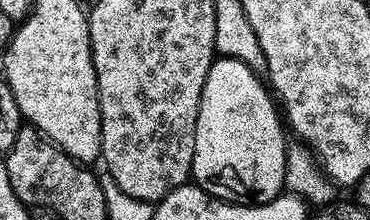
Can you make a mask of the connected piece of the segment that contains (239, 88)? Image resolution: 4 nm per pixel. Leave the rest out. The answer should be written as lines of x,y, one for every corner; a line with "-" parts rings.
220,57
211,65
199,109
197,148
191,172
200,187
211,188
215,183
228,187
243,186
243,190
251,190
251,194
259,194
259,198
275,201
287,190
287,168
281,164
281,154
279,158
279,129
285,124
272,91
265,85
264,79
255,74
258,73
252,67
232,58

